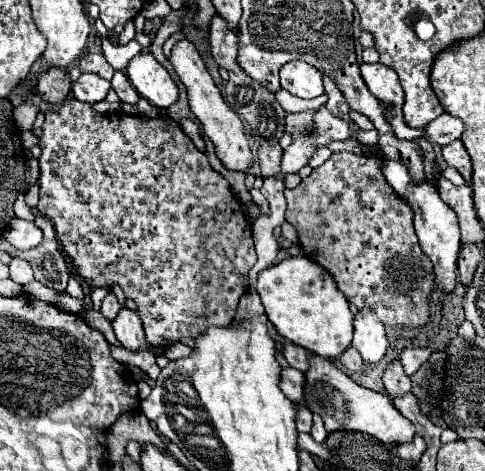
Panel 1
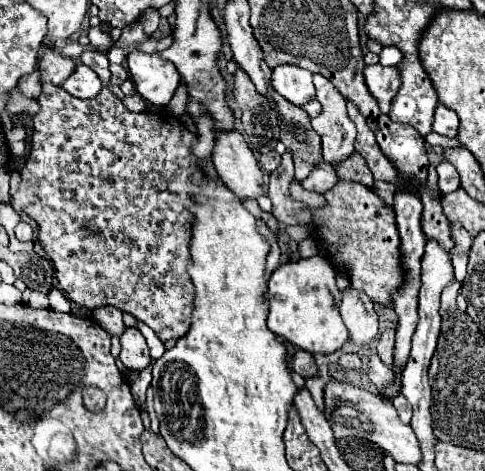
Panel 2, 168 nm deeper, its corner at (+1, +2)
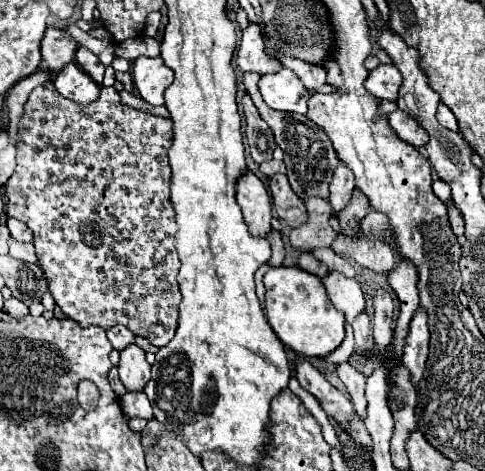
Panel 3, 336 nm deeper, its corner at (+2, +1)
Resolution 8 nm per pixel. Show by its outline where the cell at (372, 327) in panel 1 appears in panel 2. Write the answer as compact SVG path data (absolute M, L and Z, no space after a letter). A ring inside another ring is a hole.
M346 288L342 294L340 314L350 332L350 340L358 346L370 346L380 336L374 304L364 292Z

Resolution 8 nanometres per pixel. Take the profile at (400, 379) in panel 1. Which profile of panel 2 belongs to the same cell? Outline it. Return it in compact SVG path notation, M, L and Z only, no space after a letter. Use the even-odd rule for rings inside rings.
M386 328L380 334L380 340L378 340L378 356L382 358L382 362L390 370L394 370L394 330L392 328Z

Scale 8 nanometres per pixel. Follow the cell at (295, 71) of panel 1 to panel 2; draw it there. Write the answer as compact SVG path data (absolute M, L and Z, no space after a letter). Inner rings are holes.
M276 66L272 72L272 86L296 106L302 106L316 98L312 72L306 72L298 66Z

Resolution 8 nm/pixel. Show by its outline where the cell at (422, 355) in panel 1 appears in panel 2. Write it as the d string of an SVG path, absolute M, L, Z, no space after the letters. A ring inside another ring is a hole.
M452 254L452 265L454 268L455 279L463 283L467 274L468 255L467 254Z

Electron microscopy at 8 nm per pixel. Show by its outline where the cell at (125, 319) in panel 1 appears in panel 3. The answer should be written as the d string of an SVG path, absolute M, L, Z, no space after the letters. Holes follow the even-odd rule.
M131 345L121 351L119 361L119 379L127 391L143 391L151 379L151 367L145 361L145 351L137 345Z

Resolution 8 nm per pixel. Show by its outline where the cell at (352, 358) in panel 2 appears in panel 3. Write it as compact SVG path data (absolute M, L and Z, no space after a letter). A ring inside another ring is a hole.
M341 363L337 367L337 375L339 379L343 381L343 385L347 387L349 391L349 397L351 397L351 403L355 407L355 413L365 419L365 409L367 409L367 399L365 399L365 377L353 369L349 363Z

